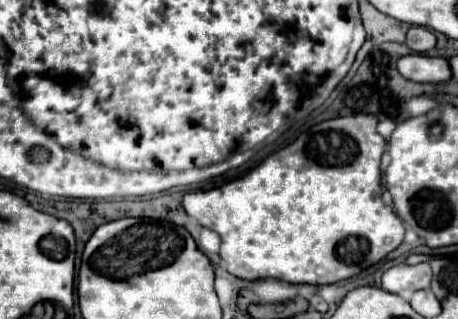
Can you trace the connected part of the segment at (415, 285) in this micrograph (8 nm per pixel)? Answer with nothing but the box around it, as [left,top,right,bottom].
[382,263,432,293]

